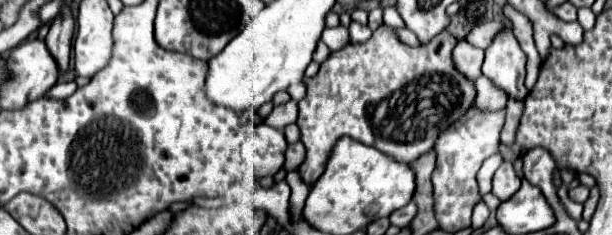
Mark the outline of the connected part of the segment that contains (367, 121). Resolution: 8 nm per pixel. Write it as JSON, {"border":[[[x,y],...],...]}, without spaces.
{"border":[[[381,25],[373,37],[365,43],[349,43],[345,49],[333,51],[323,63],[319,73],[313,79],[307,79],[307,95],[299,101],[299,119],[301,143],[307,149],[307,157],[299,167],[299,175],[307,185],[313,185],[325,169],[325,157],[329,155],[333,143],[349,135],[355,141],[373,145],[381,153],[393,155],[395,161],[413,163],[417,157],[433,149],[433,143],[441,129],[459,119],[475,99],[473,83],[469,83],[459,71],[455,71],[451,61],[451,49],[457,45],[457,39],[443,31],[431,39],[429,45],[407,47],[395,35],[391,27]]]}

